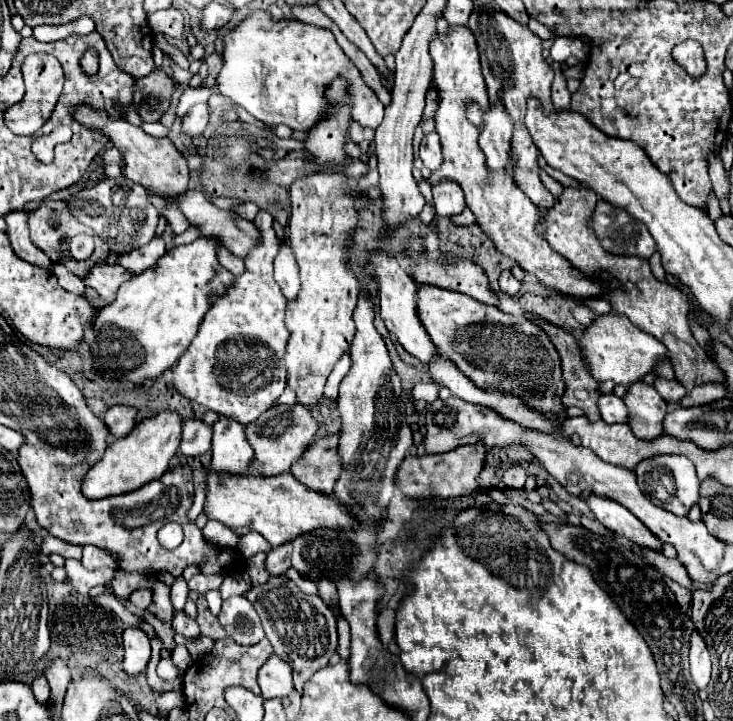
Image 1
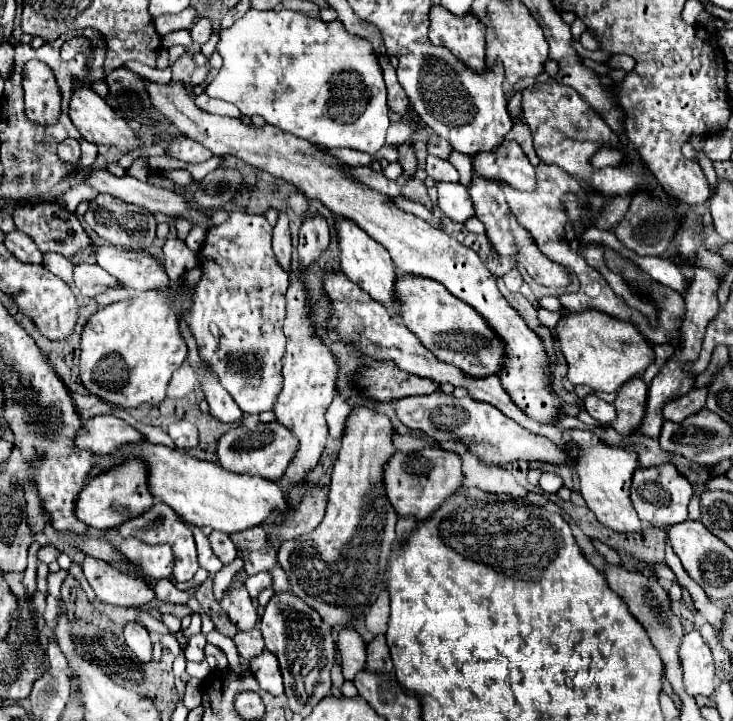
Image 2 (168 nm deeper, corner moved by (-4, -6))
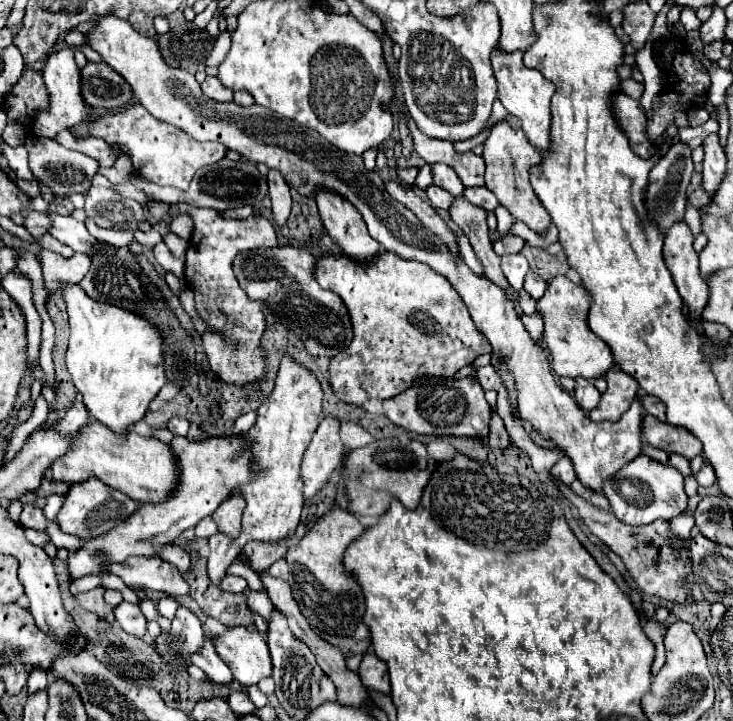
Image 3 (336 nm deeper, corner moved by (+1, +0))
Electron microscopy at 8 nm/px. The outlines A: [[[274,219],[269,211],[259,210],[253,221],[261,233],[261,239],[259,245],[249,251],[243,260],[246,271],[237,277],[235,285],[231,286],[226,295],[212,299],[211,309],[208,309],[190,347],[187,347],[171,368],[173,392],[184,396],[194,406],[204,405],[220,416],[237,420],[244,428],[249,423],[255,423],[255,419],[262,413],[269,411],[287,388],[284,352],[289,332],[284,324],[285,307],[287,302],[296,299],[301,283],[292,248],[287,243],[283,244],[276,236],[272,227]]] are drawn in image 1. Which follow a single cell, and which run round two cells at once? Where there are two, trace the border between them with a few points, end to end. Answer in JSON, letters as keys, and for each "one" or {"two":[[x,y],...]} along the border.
{"A":{"two":[[281,242],[277,254],[272,261],[272,275],[287,301]]}}

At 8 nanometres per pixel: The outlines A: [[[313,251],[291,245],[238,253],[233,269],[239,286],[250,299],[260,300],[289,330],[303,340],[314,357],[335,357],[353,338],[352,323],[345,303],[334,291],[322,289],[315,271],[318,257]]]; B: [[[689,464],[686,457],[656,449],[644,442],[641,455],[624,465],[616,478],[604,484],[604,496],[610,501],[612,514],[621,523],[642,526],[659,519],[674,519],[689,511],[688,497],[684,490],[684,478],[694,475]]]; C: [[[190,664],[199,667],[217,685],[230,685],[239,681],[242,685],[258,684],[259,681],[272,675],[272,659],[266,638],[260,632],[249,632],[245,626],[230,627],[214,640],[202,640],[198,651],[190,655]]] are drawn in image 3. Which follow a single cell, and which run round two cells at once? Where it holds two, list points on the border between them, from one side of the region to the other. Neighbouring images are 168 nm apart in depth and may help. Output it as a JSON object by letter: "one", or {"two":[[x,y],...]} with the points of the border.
{"A":"one","B":{"two":[[642,452],[661,462],[671,464],[684,477]]},"C":{"two":[[213,640],[214,650],[226,664],[234,680]]}}

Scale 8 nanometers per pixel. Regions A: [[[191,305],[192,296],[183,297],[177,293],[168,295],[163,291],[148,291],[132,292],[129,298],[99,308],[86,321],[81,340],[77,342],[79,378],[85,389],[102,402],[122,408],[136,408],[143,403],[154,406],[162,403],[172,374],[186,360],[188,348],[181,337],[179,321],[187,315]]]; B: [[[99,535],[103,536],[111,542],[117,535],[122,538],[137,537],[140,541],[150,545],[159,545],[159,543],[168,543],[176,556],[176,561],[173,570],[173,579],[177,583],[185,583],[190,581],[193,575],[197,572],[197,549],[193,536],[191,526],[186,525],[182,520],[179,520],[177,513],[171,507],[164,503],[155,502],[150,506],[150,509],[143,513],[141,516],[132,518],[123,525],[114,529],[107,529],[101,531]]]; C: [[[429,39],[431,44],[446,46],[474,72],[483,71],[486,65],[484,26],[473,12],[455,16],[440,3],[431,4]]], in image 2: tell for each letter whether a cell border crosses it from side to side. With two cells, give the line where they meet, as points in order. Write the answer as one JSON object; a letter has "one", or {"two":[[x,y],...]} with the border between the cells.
{"A":"one","B":"one","C":"one"}

